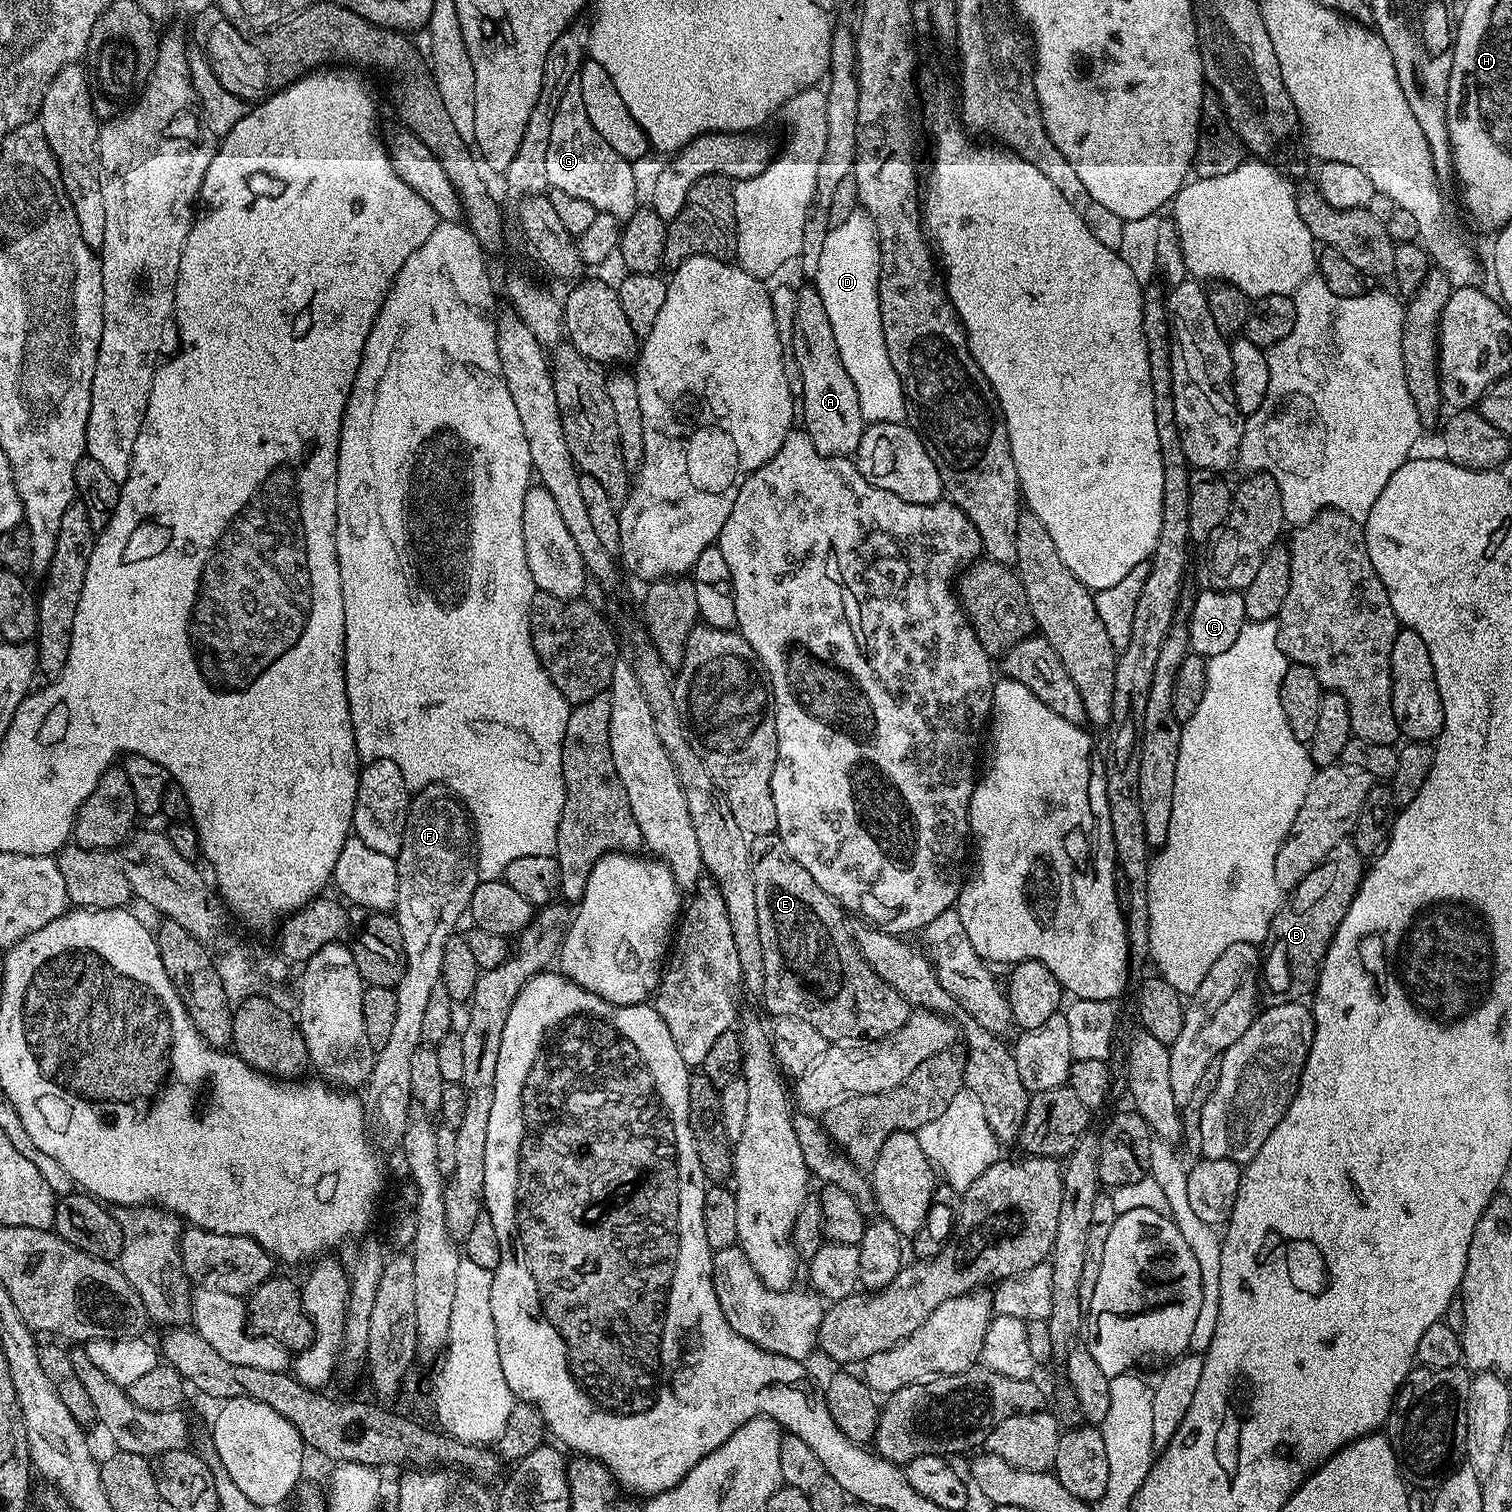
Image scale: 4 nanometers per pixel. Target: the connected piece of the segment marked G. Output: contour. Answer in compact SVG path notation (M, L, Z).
M579 77L570 80L558 110L554 114L554 123L550 126L549 147L546 150L546 178L549 185L558 190L566 190L575 198L585 199L597 212L614 214L621 222L629 220L638 207L636 201L636 172L633 161L622 158L590 122L586 114L586 102L582 102L582 90Z

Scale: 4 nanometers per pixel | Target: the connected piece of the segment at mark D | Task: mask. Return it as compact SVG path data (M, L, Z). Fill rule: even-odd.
M858 210L850 214L846 222L831 225L819 257L814 287L826 306L827 316L830 317L830 326L834 329L834 342L838 342L838 354L842 358L842 366L846 366L846 374L850 374L854 382L854 390L858 390L858 406L862 406L865 421L869 425L902 424L909 419L910 409L908 401L904 398L904 387L900 381L900 375L898 370L894 370L894 362L890 362L890 354L886 350L886 338L882 334L882 314L878 302L879 281L880 243L876 227L867 212Z

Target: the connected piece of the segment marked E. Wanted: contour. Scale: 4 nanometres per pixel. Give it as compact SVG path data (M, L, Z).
M775 832L757 836L751 841L754 902L758 906L758 934L762 938L764 963L764 1008L769 1017L793 1016L810 1022L822 1038L830 1042L856 1042L861 1038L882 1039L900 1029L910 1013L910 1005L898 990L894 990L866 962L856 945L853 929L844 925L845 909L841 908L794 858Z

